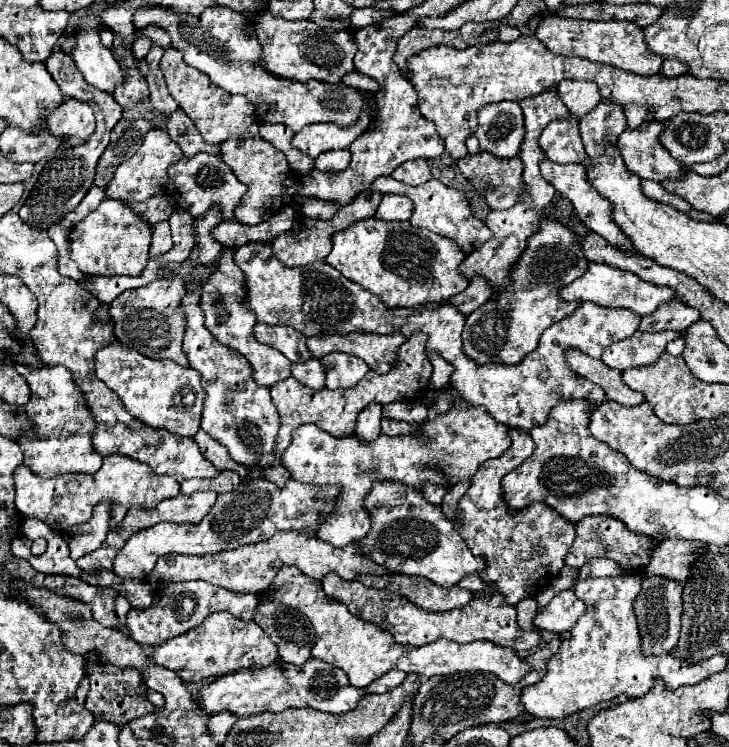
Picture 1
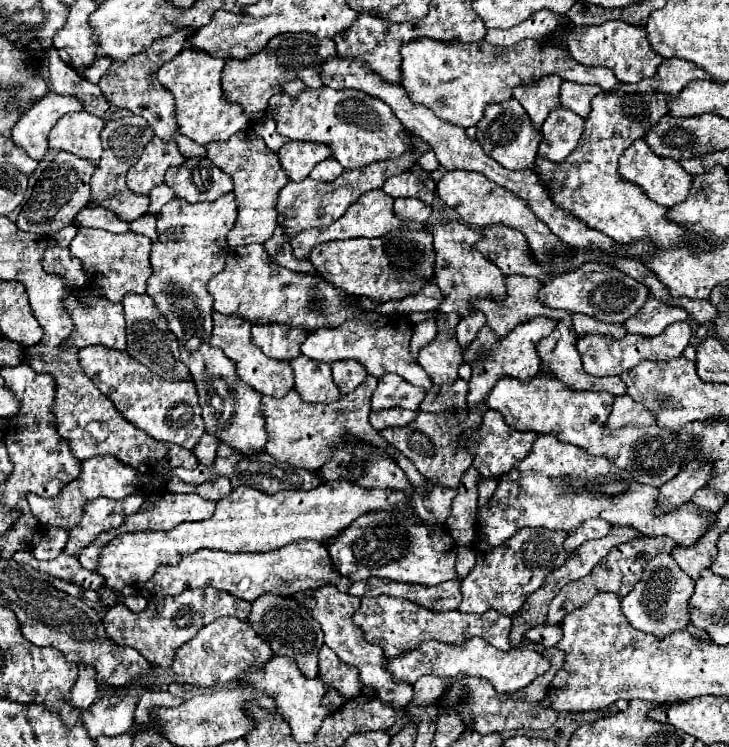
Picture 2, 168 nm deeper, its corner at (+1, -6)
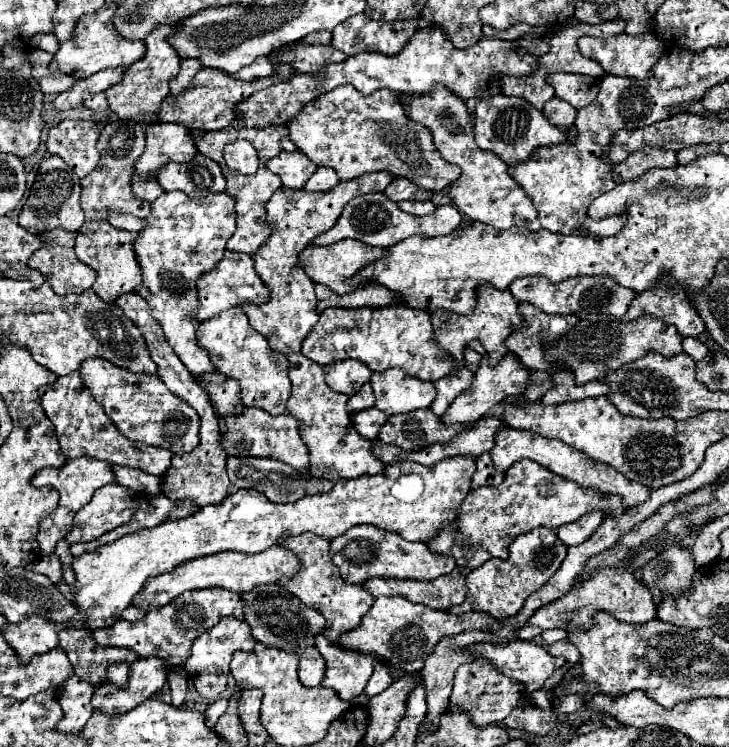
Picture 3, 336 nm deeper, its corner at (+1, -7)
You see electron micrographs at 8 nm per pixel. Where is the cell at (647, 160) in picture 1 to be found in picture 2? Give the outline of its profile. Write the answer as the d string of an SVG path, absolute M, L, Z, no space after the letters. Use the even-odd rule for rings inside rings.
M638 138L636 142L632 142L632 146L628 150L624 150L624 154L620 156L618 172L620 172L620 176L624 180L638 184L654 202L658 202L658 204L662 204L666 208L684 202L684 198L688 196L688 190L692 186L692 176L684 172L680 162L674 160L674 158L656 156L650 150L650 146L644 142L644 138Z

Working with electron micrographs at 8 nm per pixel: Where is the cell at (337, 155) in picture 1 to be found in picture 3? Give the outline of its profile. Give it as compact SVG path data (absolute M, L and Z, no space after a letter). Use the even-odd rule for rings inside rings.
M318 167L318 171L308 179L308 183L304 185L304 191L312 191L312 193L324 193L330 191L332 187L338 185L338 175L336 171L328 169L328 167Z

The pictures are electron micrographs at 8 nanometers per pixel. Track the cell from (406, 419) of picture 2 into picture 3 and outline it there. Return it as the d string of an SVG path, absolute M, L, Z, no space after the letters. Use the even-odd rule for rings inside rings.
M370 407L358 413L350 413L350 421L364 439L374 441L378 437L380 427L386 423L386 413L378 411L376 407Z

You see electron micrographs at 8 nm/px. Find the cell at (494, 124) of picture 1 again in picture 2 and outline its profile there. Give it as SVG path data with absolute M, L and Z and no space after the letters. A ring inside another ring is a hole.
M510 98L500 104L486 106L484 118L478 122L476 140L480 142L484 152L490 158L494 158L498 164L506 166L508 170L522 170L522 168L534 168L542 134L532 128L532 122L530 122L526 110L520 106L520 102Z

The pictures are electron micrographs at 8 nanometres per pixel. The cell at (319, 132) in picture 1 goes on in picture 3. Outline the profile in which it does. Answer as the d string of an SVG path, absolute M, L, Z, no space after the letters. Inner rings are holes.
M282 151L280 155L266 161L266 167L282 179L282 187L288 189L302 189L306 179L312 177L316 165L302 153L302 151Z

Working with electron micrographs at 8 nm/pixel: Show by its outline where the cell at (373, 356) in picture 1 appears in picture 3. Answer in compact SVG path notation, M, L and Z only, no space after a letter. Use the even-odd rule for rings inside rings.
M402 305L388 307L330 307L320 313L318 323L306 335L302 355L328 365L340 359L358 359L372 371L384 371L392 367L404 369L422 381L438 381L456 371L452 355L448 355L434 339L430 315Z

